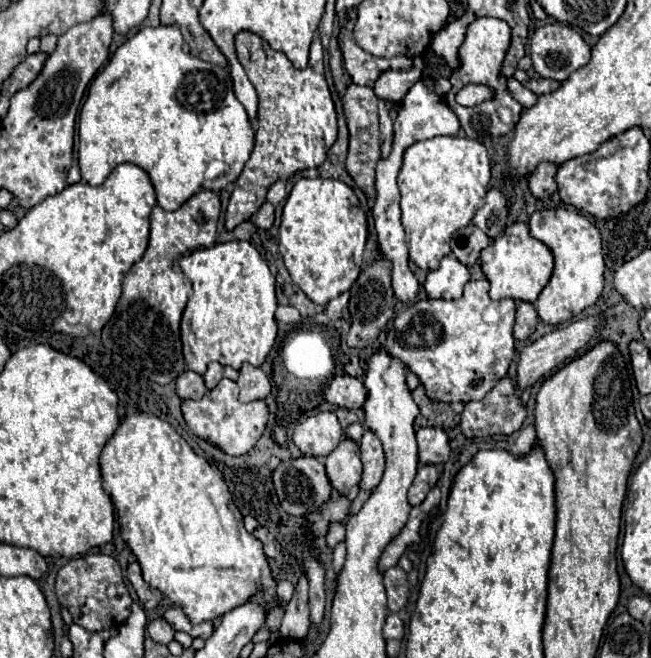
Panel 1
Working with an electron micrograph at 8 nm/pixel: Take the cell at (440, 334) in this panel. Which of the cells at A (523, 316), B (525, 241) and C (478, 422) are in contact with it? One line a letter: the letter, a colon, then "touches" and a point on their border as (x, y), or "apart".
A: touches (514, 322)
B: touches (496, 299)
C: touches (486, 393)

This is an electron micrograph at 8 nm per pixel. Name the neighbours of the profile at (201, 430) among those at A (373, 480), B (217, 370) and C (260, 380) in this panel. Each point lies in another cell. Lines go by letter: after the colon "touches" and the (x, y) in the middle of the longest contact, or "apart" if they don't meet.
A: apart
B: touches (217, 384)
C: touches (245, 402)

